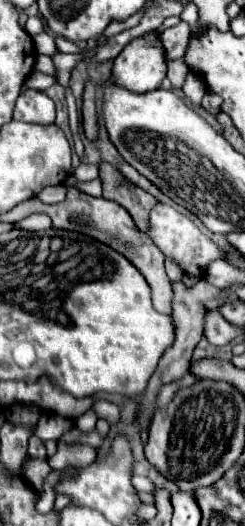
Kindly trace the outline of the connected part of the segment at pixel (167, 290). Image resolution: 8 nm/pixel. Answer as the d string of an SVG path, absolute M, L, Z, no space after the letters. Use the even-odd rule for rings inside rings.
M70 185L66 189L68 189L66 199L62 203L56 203L56 205L44 205L44 203L32 199L30 201L32 211L48 213L54 229L86 233L88 237L92 237L104 245L110 245L120 255L124 255L128 261L132 261L132 265L136 265L136 269L144 275L144 279L148 279L148 285L152 289L152 303L154 303L156 311L170 315L172 313L172 283L164 271L162 251L142 231L138 231L132 217L126 213L126 209L122 205L116 205L114 201L108 201L104 197L100 197L100 199L90 197L90 195L78 191L76 187L70 187Z

